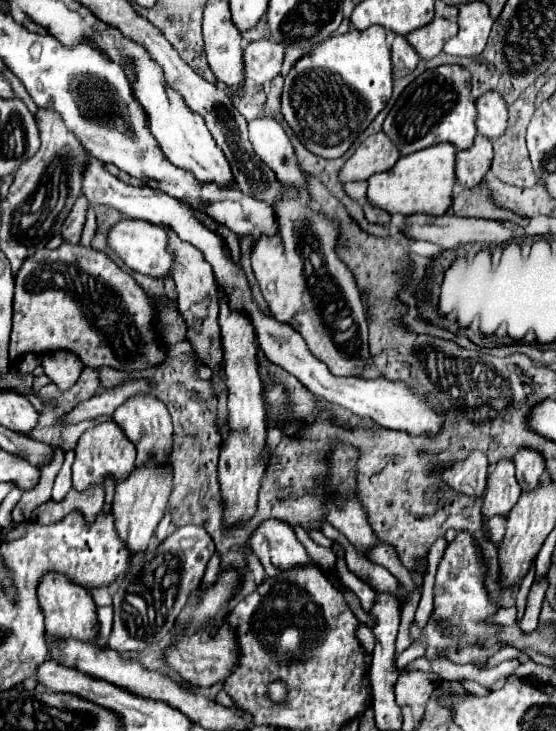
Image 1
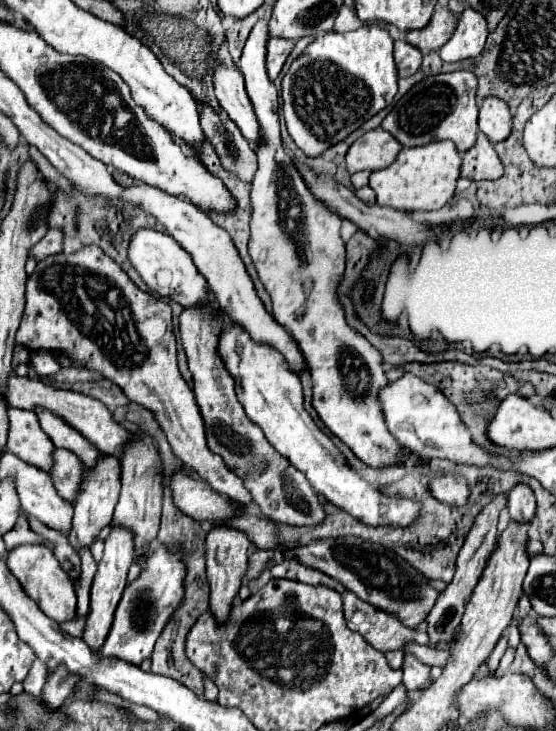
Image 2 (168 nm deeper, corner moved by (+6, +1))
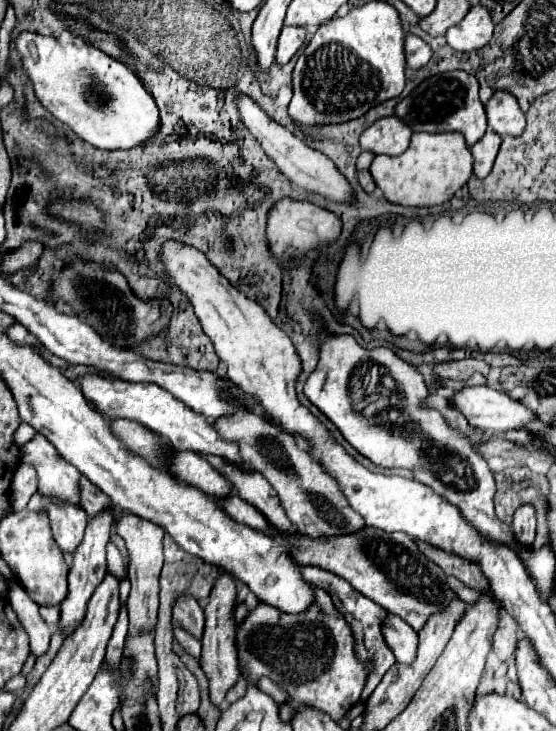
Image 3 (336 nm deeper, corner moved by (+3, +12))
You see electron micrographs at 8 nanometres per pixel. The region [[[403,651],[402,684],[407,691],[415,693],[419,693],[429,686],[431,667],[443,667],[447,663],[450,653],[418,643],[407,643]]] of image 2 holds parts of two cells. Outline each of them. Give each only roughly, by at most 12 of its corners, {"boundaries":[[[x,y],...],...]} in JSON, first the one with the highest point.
{"boundaries":[[[407,643],[404,653],[411,653],[420,663],[443,667],[449,651],[428,645]],[[404,653],[402,684],[407,691],[429,686],[431,667]]]}

